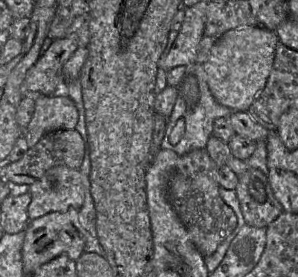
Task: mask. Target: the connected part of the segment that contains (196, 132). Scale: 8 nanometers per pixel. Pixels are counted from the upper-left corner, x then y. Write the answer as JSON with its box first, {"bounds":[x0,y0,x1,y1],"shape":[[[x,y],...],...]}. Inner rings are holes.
{"bounds":[161,62,233,156],"shape":[[[194,62],[187,66],[186,75],[187,74],[192,74],[197,78],[200,92],[199,101],[194,108],[188,108],[183,97],[178,91],[178,97],[175,101],[173,111],[167,119],[164,138],[161,143],[162,149],[171,150],[179,156],[182,156],[194,149],[205,149],[208,139],[213,132],[214,121],[217,118],[228,117],[233,112],[230,108],[219,104],[213,97],[207,82],[207,75],[204,71],[203,64]],[[179,120],[184,120],[185,131],[180,141],[176,145],[172,145],[170,143],[170,134]]]}

